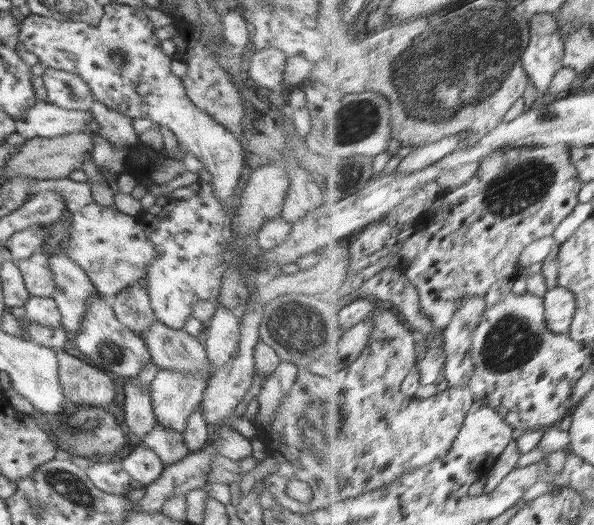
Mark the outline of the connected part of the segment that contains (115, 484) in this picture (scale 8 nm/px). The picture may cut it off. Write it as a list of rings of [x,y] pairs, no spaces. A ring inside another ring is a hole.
[[[113,459],[111,462],[97,462],[86,468],[86,474],[91,482],[103,492],[114,495],[126,495],[131,490],[143,488],[137,480],[133,480],[130,474],[127,474],[119,459]]]

